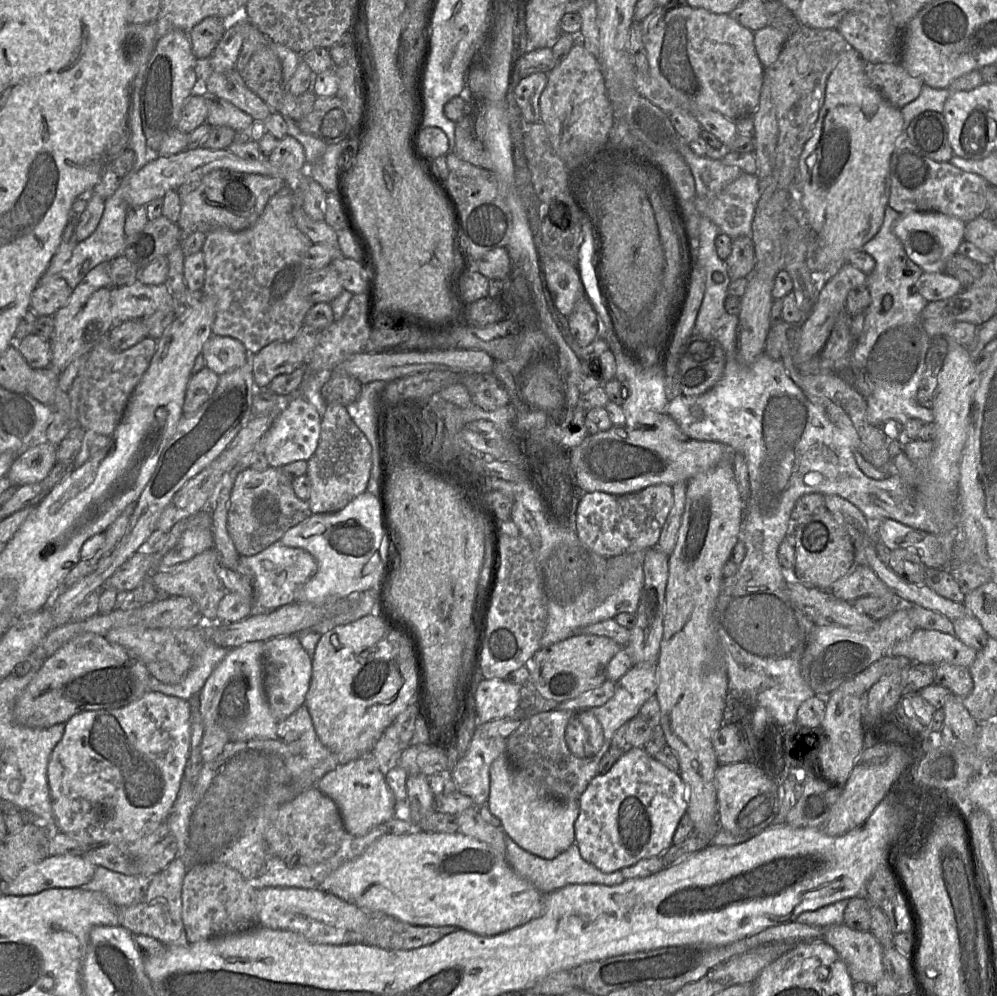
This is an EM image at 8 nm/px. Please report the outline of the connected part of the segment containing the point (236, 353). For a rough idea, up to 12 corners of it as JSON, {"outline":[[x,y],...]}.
{"outline":[[212,335],[205,365],[219,376],[244,366],[250,354],[237,339]]}

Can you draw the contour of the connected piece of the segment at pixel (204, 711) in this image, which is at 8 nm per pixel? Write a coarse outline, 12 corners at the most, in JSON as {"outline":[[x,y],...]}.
{"outline":[[264,642],[228,650],[197,695],[205,731],[275,739]]}

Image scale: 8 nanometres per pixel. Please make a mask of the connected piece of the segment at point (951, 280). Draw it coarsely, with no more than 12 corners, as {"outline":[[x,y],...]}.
{"outline":[[923,272],[915,288],[928,302],[964,286],[945,272]]}

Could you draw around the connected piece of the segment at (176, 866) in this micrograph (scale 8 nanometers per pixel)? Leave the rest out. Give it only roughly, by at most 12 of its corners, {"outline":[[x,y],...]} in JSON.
{"outline":[[184,864],[148,880],[120,925],[165,946],[188,945],[182,920]]}

